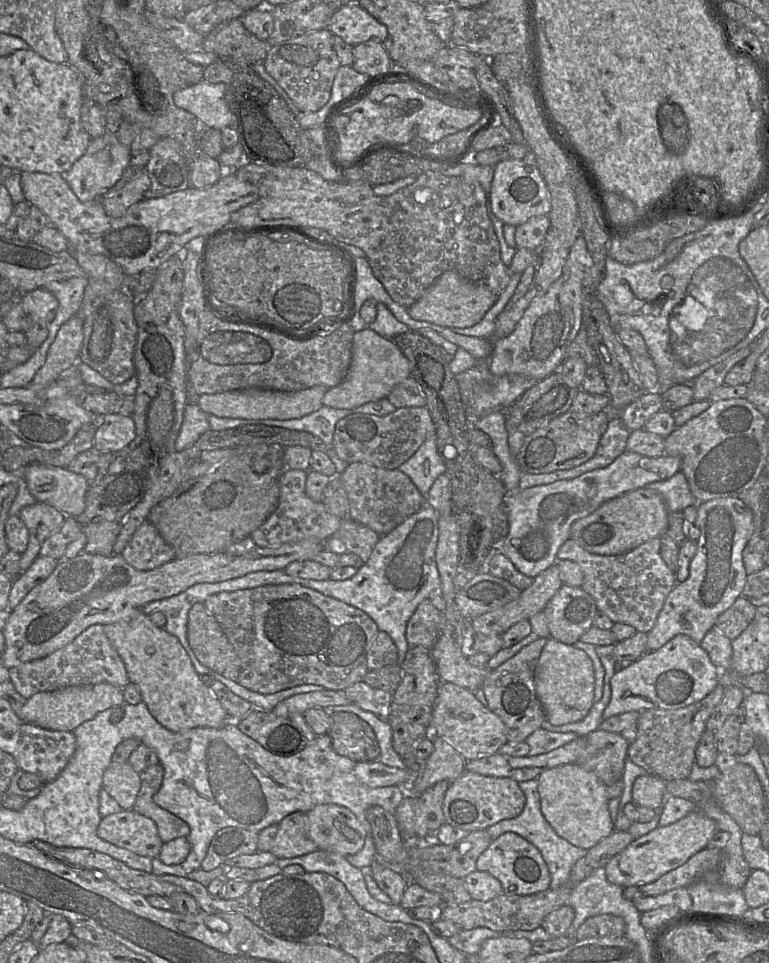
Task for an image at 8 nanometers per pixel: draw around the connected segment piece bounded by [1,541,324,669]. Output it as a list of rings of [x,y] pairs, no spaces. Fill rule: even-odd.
[[[320,541],[285,543],[278,548],[255,546],[242,555],[221,552],[174,558],[147,571],[133,568],[121,554],[103,556],[82,551],[74,558],[58,560],[51,575],[12,610],[2,630],[5,638],[2,662],[10,669],[44,658],[66,646],[91,625],[128,620],[146,603],[177,595],[194,584],[222,582],[257,571],[284,570],[292,562],[313,560],[322,550],[324,542]]]

